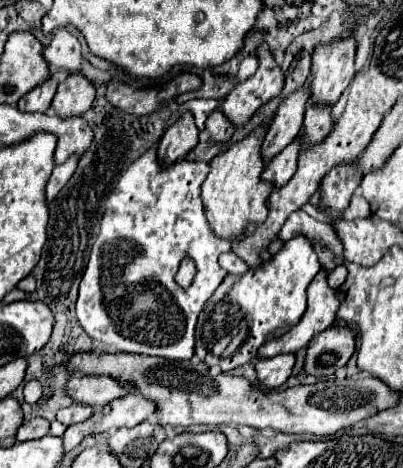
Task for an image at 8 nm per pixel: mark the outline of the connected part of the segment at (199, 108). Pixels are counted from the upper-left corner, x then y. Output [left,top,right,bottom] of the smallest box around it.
[181,99,217,131]

